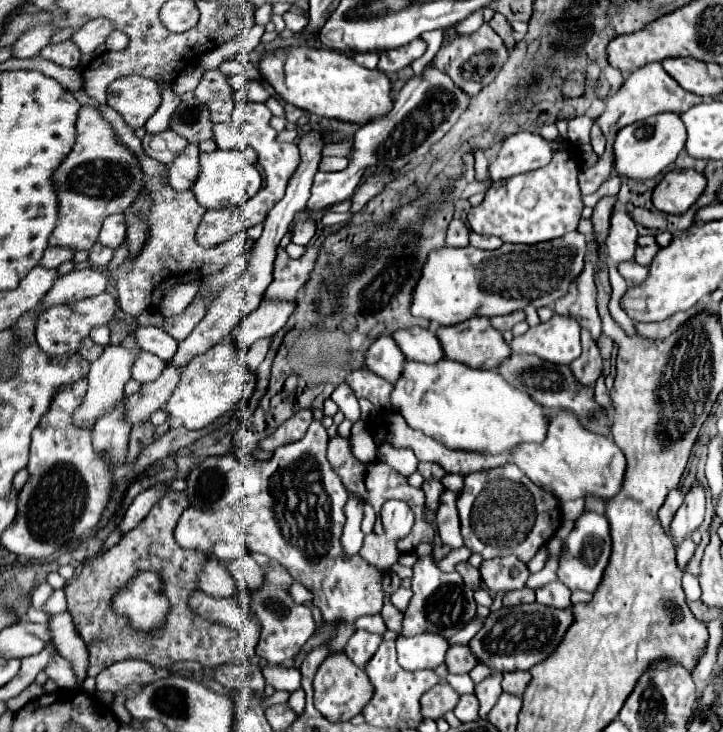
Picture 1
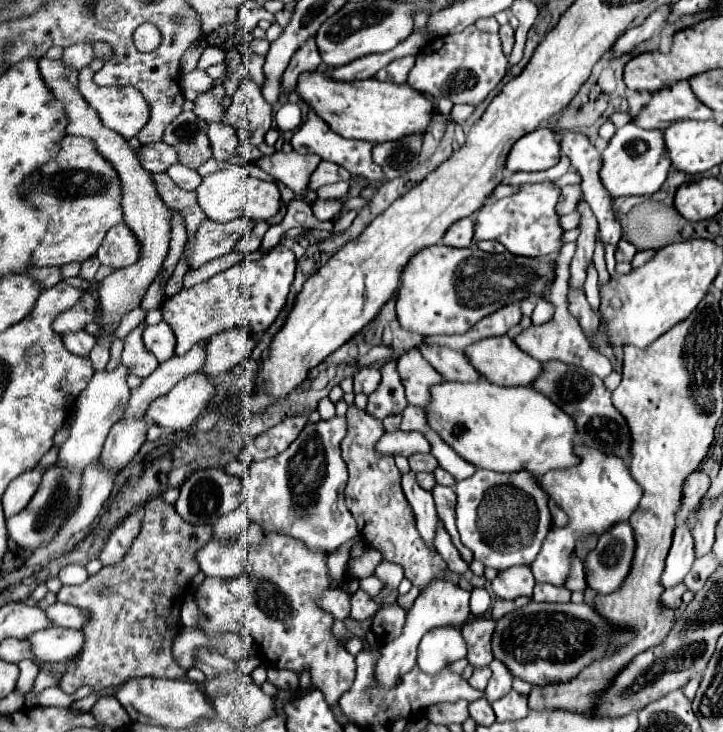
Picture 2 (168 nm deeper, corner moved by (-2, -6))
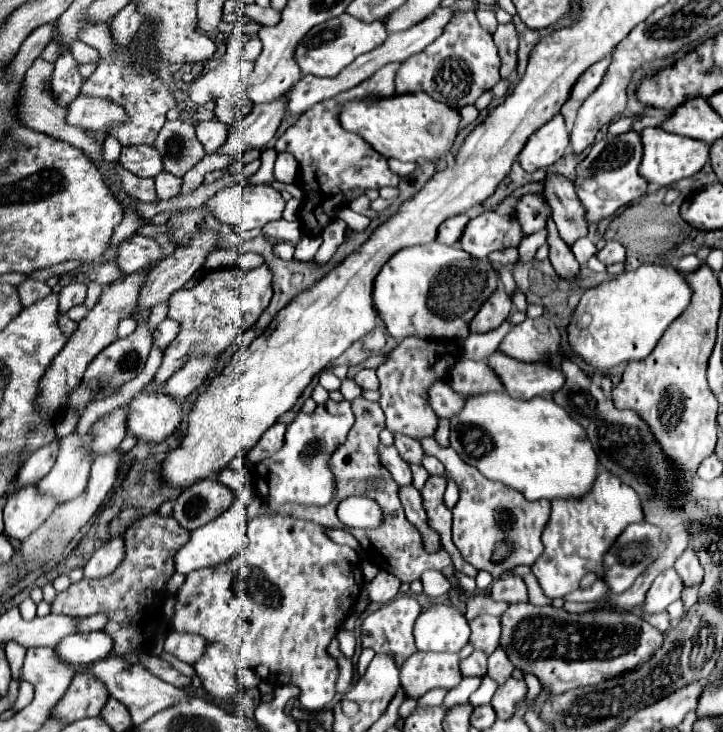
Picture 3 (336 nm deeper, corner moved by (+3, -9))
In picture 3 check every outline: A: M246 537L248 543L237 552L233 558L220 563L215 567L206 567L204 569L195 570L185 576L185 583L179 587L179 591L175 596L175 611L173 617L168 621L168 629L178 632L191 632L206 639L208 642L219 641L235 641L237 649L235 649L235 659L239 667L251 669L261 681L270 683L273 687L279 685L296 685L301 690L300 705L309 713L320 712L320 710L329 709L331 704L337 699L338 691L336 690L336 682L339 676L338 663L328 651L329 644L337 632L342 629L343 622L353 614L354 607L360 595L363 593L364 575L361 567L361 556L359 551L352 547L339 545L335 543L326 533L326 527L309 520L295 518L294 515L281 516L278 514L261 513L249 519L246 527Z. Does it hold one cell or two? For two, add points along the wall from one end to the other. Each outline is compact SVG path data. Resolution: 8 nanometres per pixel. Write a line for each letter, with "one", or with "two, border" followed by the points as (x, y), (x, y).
A: one

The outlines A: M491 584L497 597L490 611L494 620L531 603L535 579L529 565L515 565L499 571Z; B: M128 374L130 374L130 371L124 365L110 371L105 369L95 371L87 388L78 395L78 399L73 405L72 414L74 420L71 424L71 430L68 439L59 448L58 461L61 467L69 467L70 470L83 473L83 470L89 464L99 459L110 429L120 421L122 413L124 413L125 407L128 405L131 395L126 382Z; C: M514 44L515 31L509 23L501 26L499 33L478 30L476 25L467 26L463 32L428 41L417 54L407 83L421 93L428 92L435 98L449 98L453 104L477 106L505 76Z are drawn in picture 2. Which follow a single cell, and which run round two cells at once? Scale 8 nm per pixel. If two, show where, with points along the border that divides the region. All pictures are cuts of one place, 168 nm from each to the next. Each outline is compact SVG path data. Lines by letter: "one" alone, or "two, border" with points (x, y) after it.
A: two, border (530, 597), (521, 596), (511, 600), (496, 598)
B: one
C: two, border (499, 33), (502, 52), (508, 58)

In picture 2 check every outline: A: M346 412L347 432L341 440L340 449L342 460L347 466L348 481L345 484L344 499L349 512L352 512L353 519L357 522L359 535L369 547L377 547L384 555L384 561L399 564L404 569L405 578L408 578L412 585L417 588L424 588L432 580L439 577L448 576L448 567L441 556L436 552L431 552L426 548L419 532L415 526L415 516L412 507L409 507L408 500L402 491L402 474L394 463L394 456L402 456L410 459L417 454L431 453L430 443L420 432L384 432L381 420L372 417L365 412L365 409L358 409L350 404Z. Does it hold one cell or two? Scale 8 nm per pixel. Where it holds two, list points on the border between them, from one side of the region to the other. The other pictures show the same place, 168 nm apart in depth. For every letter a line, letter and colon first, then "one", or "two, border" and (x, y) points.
A: two, border (385, 433), (374, 443), (374, 449), (379, 454), (393, 456)

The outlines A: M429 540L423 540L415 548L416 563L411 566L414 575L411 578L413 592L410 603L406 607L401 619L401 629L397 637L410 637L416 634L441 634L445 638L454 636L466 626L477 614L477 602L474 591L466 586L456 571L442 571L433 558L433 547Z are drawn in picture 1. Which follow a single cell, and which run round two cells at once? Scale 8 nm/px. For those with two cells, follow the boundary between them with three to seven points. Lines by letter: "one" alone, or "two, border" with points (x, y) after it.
A: one

